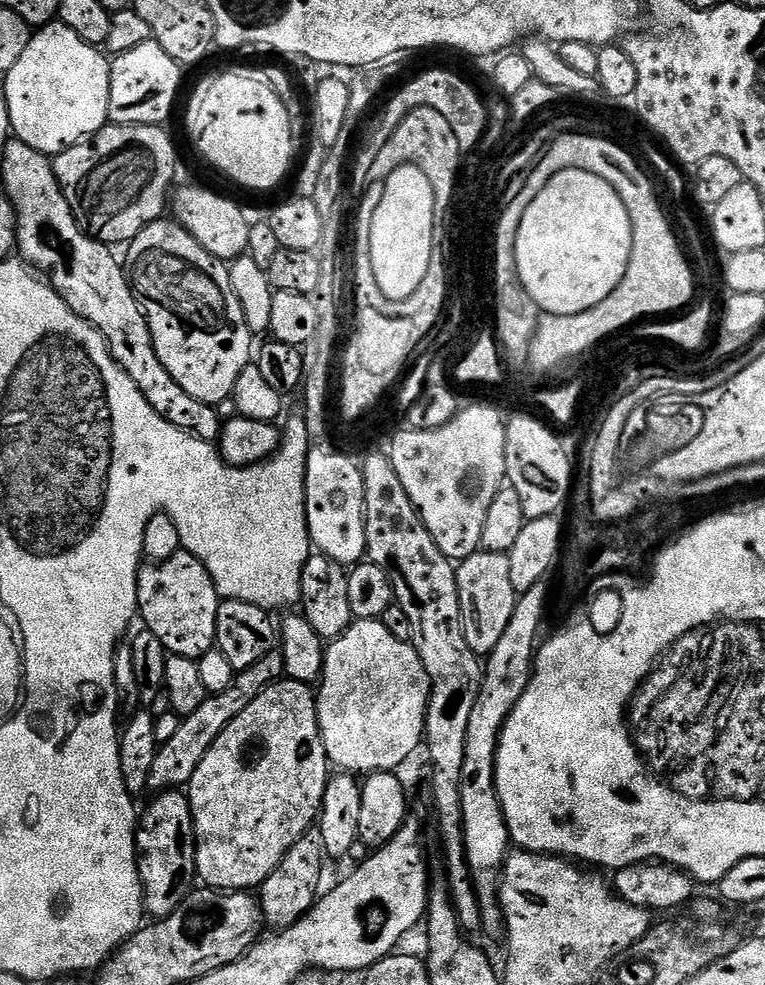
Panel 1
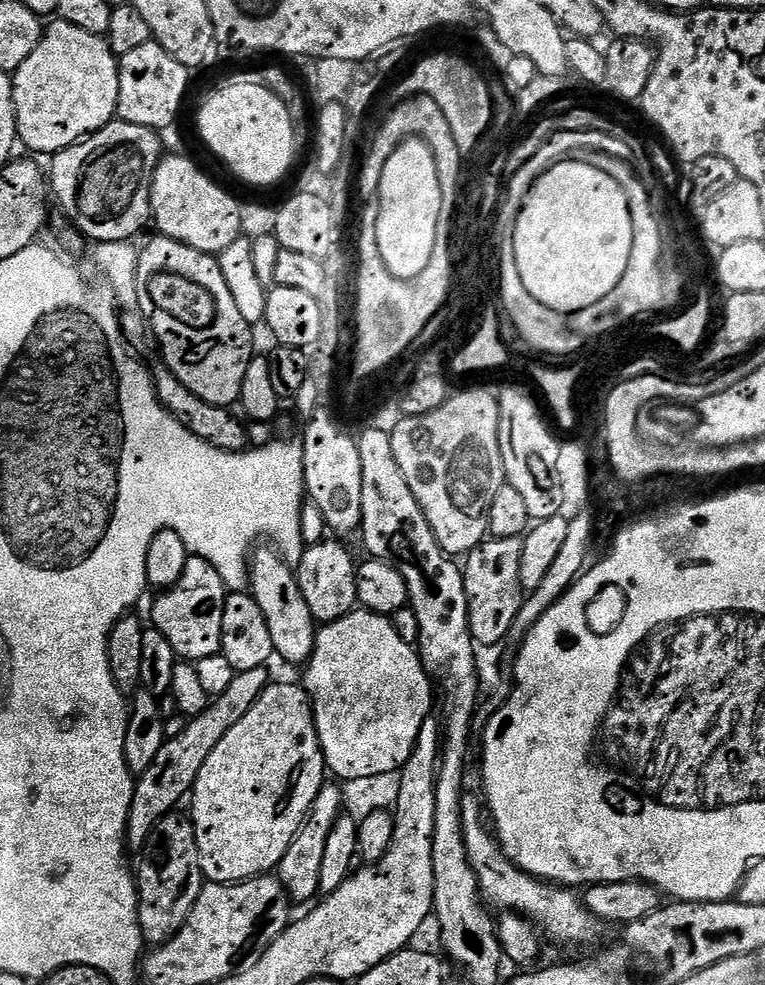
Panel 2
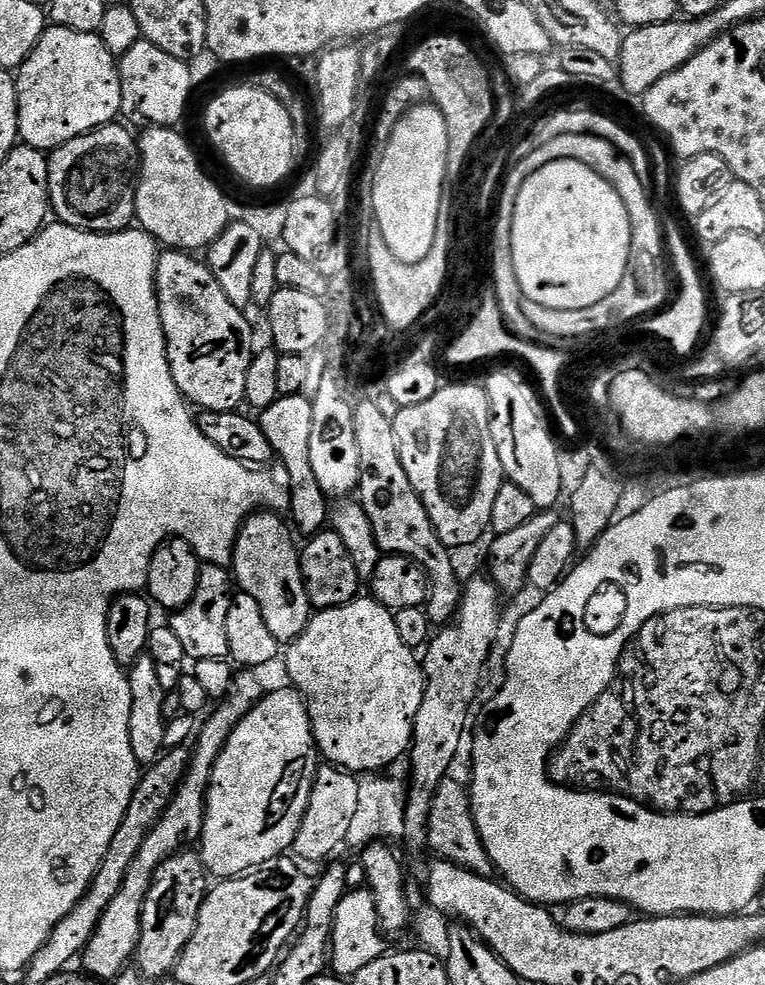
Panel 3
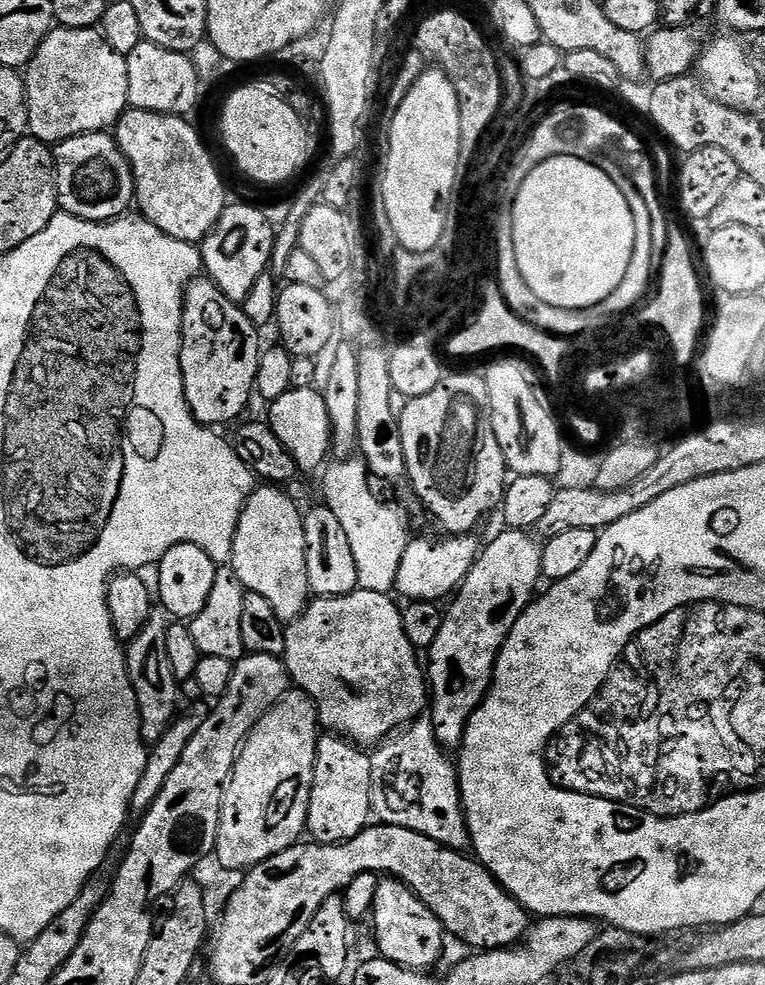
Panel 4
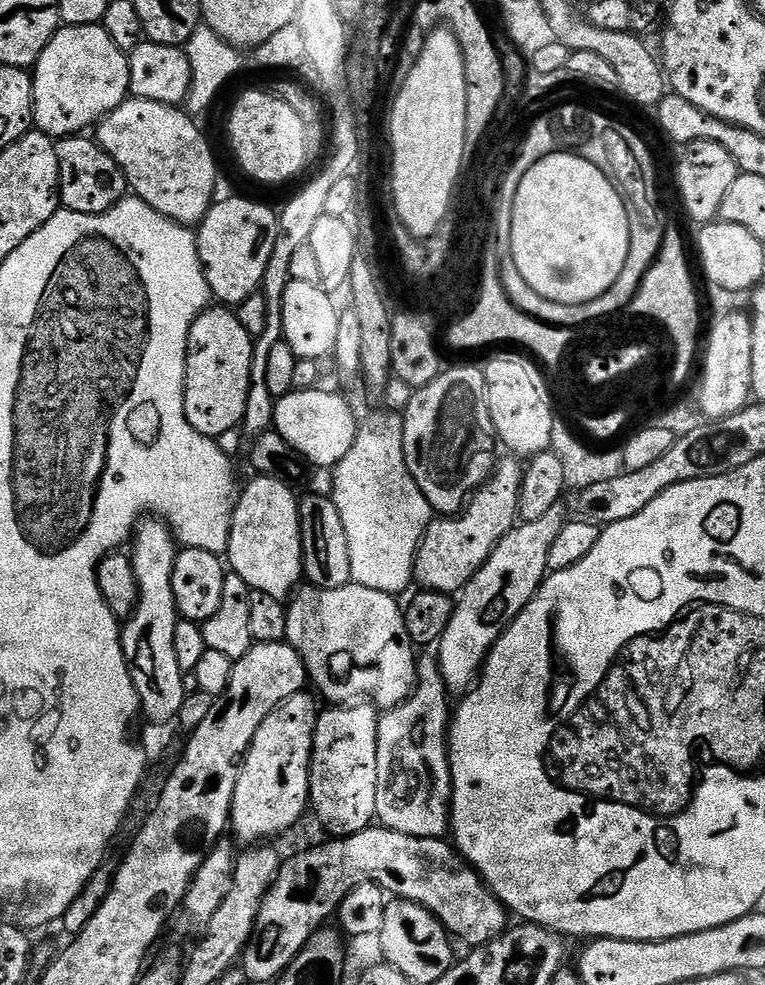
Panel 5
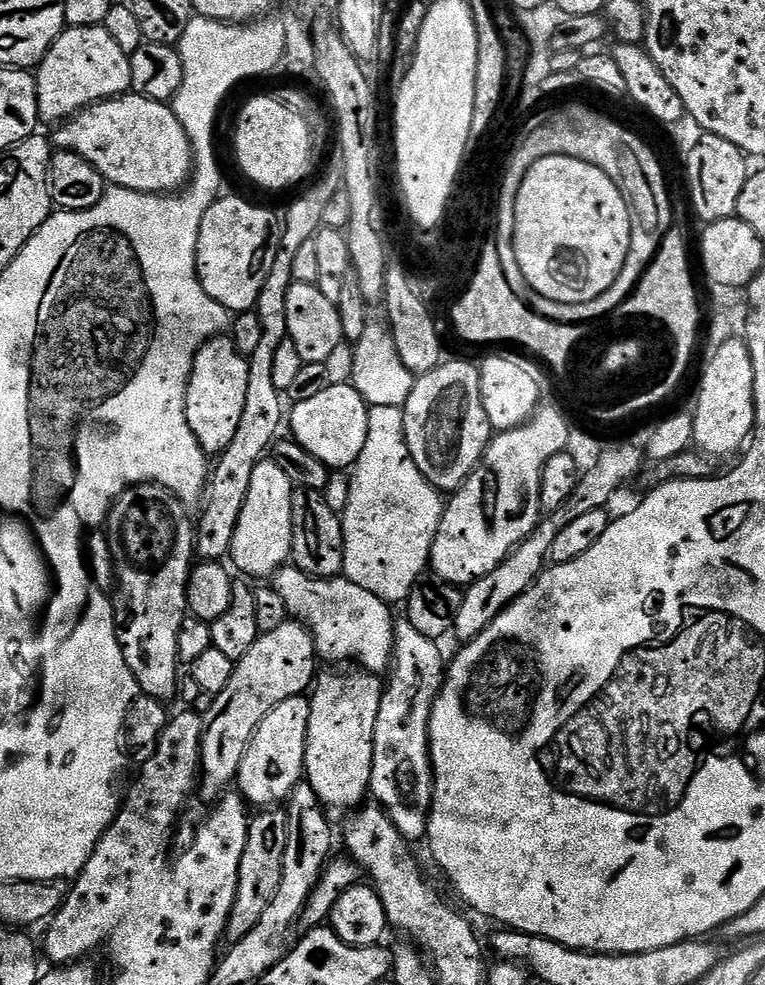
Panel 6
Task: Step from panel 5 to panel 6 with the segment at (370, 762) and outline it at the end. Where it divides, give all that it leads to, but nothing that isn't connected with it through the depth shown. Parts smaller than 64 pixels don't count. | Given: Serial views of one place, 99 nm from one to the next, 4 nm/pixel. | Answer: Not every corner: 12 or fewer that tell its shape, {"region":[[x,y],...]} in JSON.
{"region":[[321,671],[306,782],[329,813],[372,787],[377,673]]}

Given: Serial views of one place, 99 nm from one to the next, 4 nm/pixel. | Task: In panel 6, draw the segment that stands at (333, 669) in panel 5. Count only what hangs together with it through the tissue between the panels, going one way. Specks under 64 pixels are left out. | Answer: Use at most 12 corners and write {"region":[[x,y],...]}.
{"region":[[279,568],[289,617],[316,655],[389,671],[388,602],[347,578]]}

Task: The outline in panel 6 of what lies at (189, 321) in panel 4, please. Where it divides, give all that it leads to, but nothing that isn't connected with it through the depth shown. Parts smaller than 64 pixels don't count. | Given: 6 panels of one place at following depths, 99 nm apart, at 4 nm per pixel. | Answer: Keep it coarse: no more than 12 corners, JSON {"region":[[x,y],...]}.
{"region":[[231,335],[200,347],[186,422],[209,457],[246,407],[249,357]]}

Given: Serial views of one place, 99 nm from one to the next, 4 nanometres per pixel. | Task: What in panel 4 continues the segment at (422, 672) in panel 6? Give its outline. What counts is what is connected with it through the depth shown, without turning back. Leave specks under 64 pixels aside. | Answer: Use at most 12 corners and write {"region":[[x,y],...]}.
{"region":[[417,718],[371,753],[372,810],[469,847],[455,763]]}

